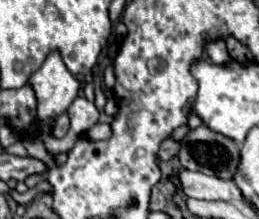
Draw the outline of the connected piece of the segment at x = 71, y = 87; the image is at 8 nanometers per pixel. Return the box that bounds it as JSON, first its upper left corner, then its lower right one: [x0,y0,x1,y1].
[28,52,80,120]

